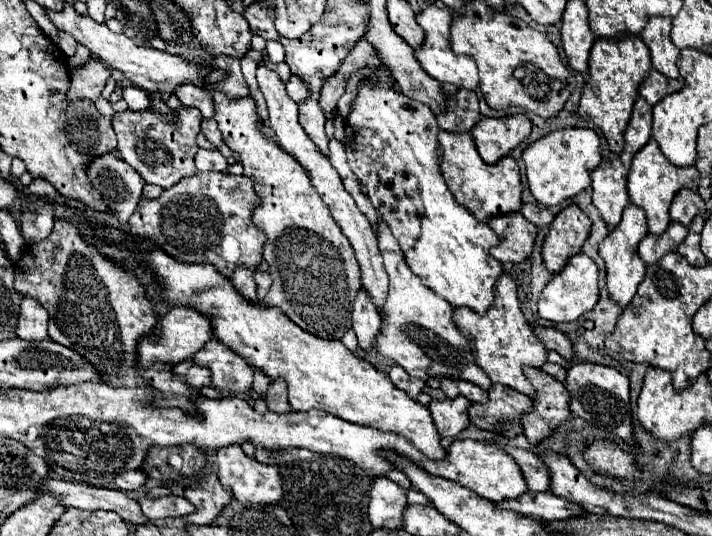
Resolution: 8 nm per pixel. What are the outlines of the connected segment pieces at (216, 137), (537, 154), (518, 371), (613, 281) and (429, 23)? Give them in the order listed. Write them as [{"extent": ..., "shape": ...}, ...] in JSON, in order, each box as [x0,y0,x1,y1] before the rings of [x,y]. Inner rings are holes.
[{"extent":[202,118,232,158],"shape":[[[204,118],[202,120],[202,134],[208,138],[208,142],[212,142],[222,152],[222,156],[226,156],[226,158],[232,156],[232,150],[228,148],[228,144],[226,144],[226,140],[224,140],[224,136],[222,136],[214,118]]]},{"extent":[522,128,600,206],"shape":[[[560,128],[526,146],[522,152],[526,178],[538,204],[556,206],[566,198],[590,188],[590,174],[600,164],[600,138],[590,128]]]},{"extent":[454,274,546,398],"shape":[[[502,274],[498,278],[494,294],[494,304],[484,316],[472,312],[470,308],[454,308],[454,324],[458,326],[460,334],[472,342],[472,348],[476,352],[476,364],[488,374],[492,382],[500,382],[534,398],[534,388],[522,374],[522,366],[530,364],[540,368],[546,362],[546,346],[534,336],[530,324],[526,322],[518,304],[516,282],[508,274]]]},{"extent":[598,204,648,308],"shape":[[[628,204],[626,210],[624,210],[624,216],[620,220],[620,224],[600,242],[600,248],[598,248],[598,254],[600,258],[606,262],[606,288],[608,288],[608,294],[610,294],[610,300],[616,302],[618,306],[626,308],[632,298],[636,296],[638,292],[638,286],[640,282],[644,280],[644,272],[646,272],[646,266],[644,262],[640,260],[638,256],[638,242],[648,234],[648,228],[646,228],[646,214],[642,212],[642,208],[634,206],[634,204]]]},{"extent":[414,6,478,90],"shape":[[[428,6],[426,10],[422,10],[418,14],[418,24],[424,30],[424,42],[420,48],[414,50],[416,60],[420,62],[420,66],[424,68],[424,72],[428,76],[432,76],[438,82],[450,82],[468,90],[476,90],[478,88],[478,68],[476,62],[470,56],[456,56],[450,50],[450,22],[452,22],[452,14],[448,8],[438,8],[438,6]]]}]

